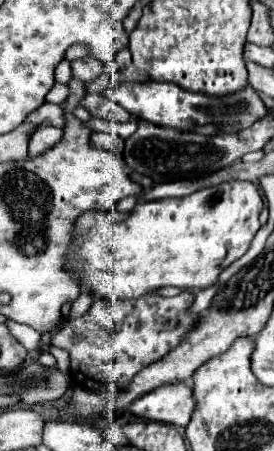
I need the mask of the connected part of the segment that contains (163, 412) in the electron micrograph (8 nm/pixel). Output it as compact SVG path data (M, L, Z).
M174 382L158 386L130 404L134 416L166 422L174 426L186 426L194 412L194 392L190 382Z

